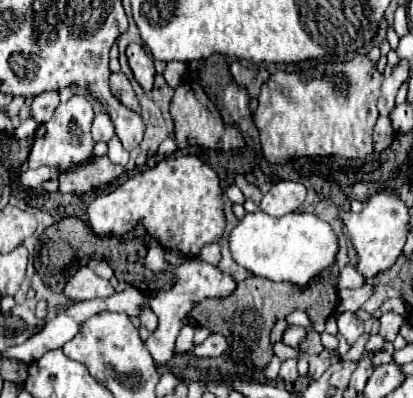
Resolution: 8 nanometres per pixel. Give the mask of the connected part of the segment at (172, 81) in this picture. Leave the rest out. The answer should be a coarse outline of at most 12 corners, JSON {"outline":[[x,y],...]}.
{"outline":[[170,61],[164,77],[170,87],[178,87],[186,63]]}

